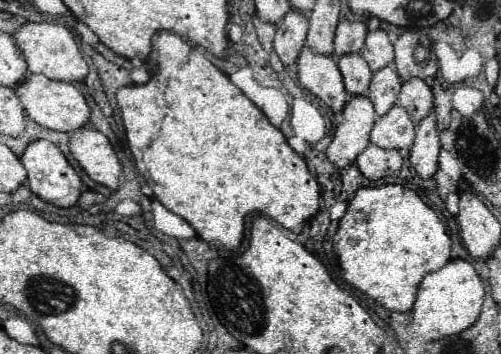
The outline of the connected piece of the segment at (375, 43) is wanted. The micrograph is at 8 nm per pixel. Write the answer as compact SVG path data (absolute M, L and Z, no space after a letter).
M381 28L369 30L365 44L361 48L361 54L373 70L379 70L379 68L391 64L393 62L393 44L389 42L387 32Z

